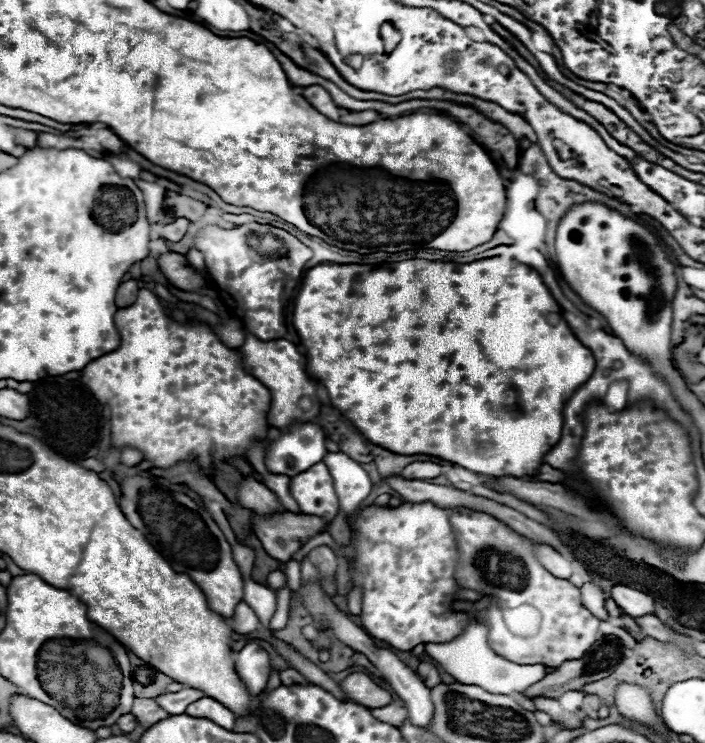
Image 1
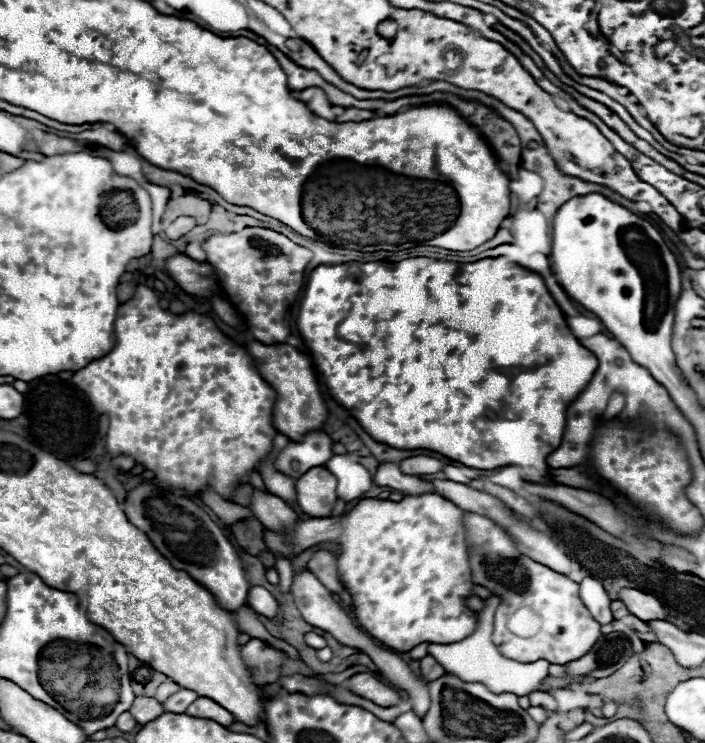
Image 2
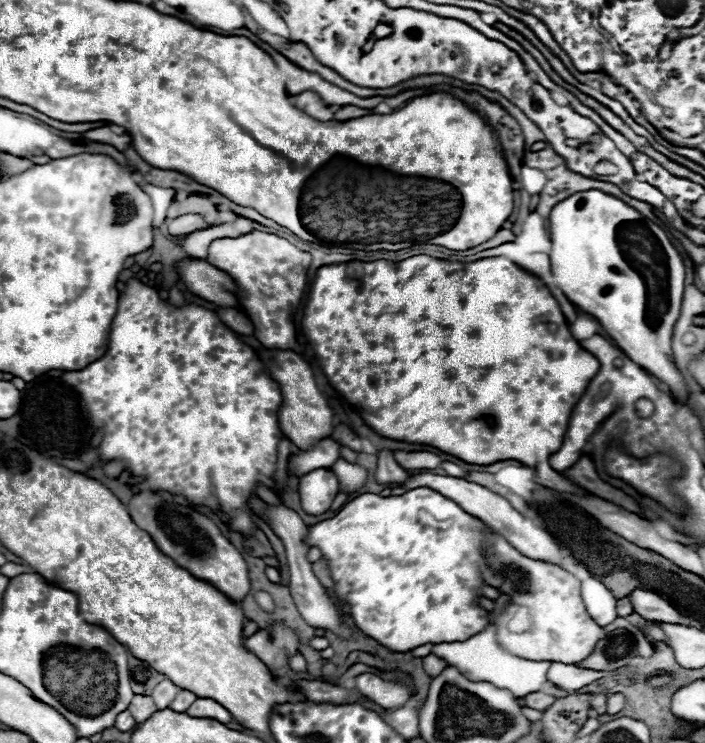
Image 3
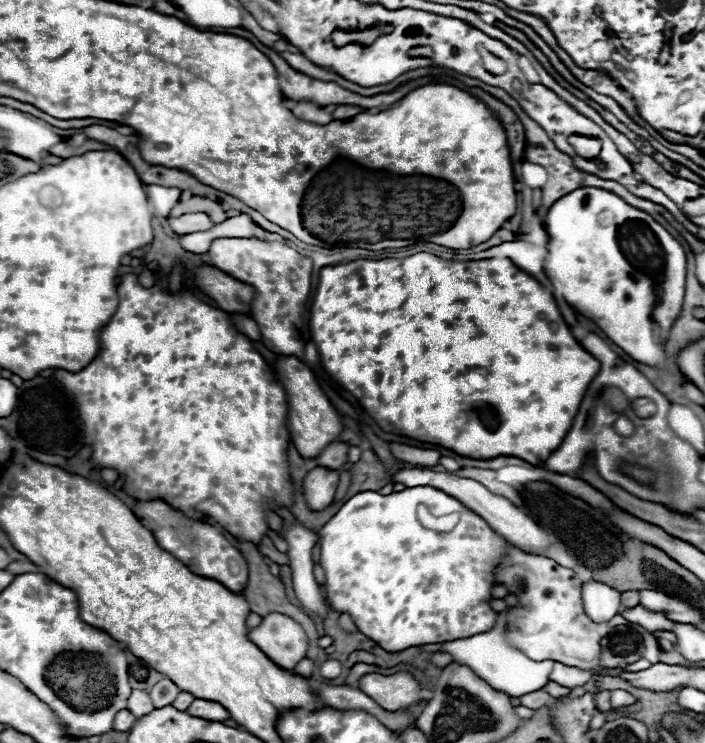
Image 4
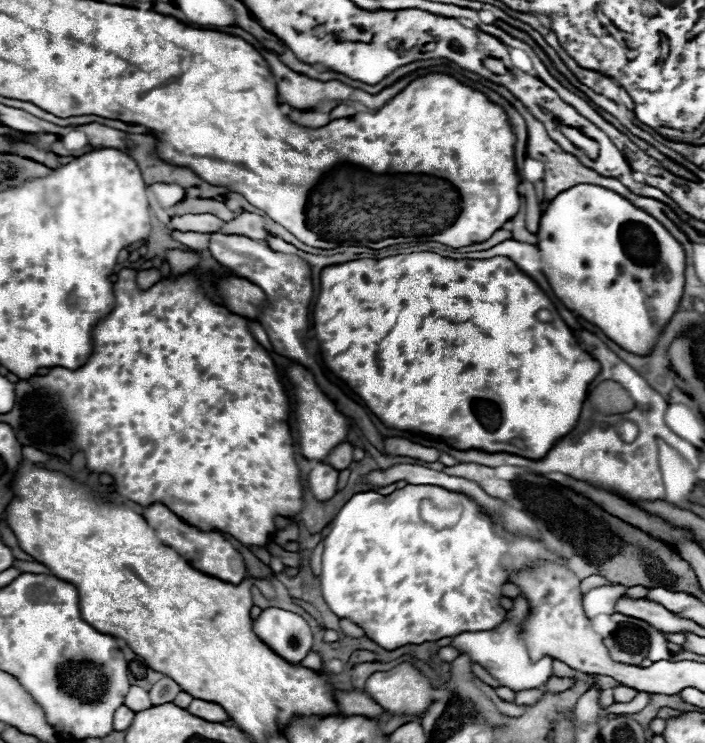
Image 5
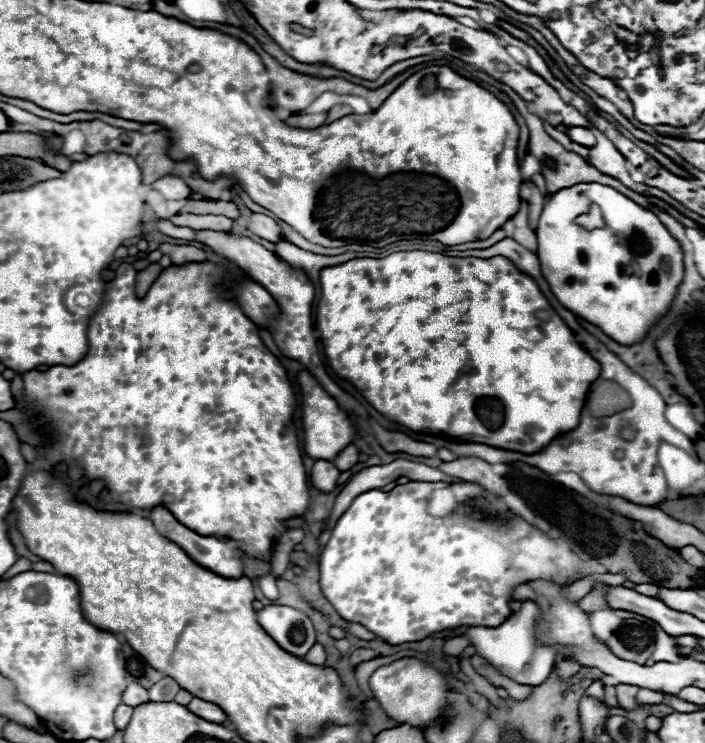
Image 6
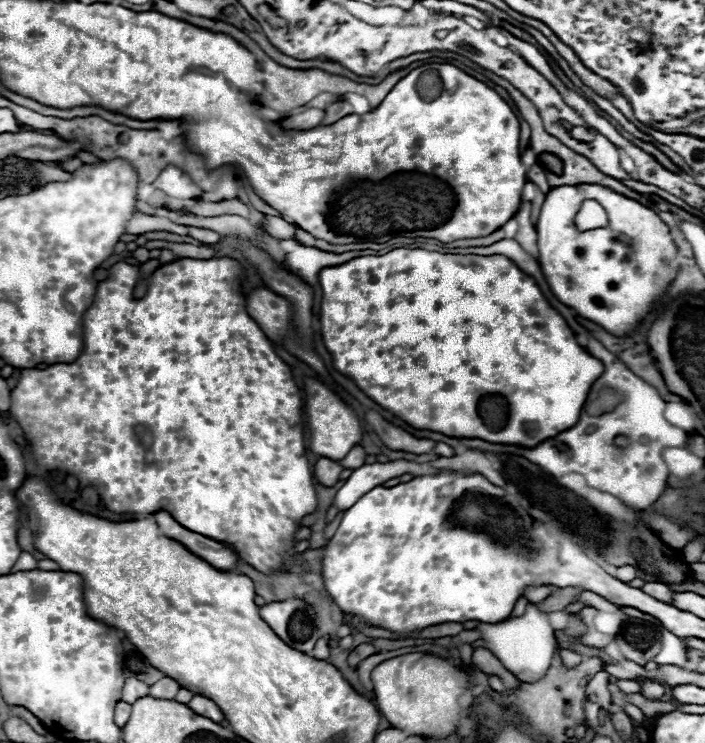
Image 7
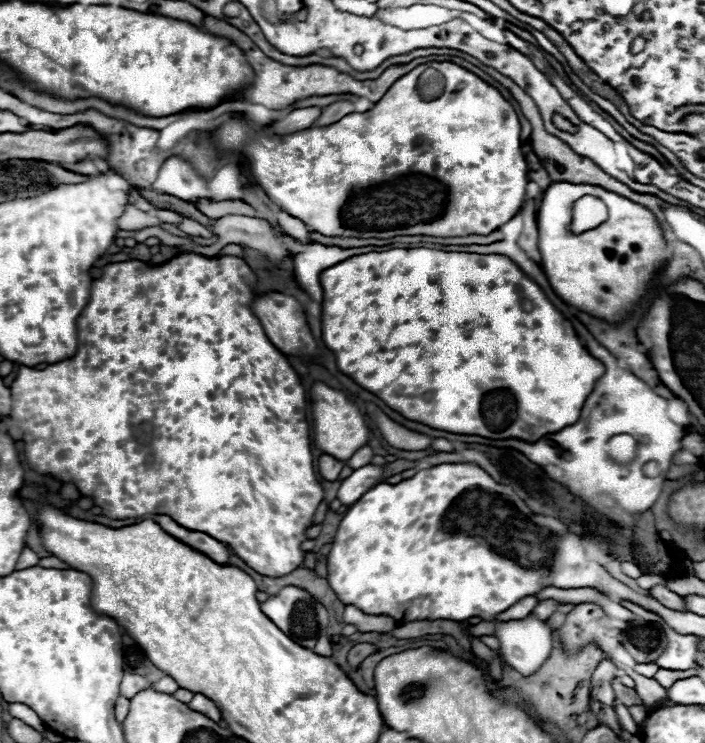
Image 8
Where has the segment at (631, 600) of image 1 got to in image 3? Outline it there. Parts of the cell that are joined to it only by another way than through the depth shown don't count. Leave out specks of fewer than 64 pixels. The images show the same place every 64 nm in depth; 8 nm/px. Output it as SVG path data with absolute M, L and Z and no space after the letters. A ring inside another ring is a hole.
M634 590L634 592L630 592L630 596L632 596L634 612L642 614L644 618L670 622L670 624L682 624L686 620L686 616L678 608L674 608L672 604L668 604L664 598L660 598L654 592Z

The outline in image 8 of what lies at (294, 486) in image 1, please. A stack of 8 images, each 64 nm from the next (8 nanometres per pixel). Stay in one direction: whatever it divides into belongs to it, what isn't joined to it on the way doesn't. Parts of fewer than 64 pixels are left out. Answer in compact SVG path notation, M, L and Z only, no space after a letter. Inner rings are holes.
M322 454L320 460L318 460L318 472L326 480L338 480L338 474L340 474L342 468L344 468L344 462L336 460L330 454Z

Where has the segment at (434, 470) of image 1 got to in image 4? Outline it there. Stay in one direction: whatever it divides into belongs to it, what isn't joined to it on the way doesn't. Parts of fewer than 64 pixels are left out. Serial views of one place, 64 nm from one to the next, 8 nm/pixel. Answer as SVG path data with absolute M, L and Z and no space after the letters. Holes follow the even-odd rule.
M392 442L390 452L394 458L410 462L410 464L418 464L418 466L434 466L440 460L440 452L436 450L422 450L422 448L400 444L400 442Z

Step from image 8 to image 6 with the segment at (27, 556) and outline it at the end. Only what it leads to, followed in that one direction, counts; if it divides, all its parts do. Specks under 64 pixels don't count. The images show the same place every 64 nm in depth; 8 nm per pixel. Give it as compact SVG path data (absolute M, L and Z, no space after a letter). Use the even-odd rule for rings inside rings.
M18 558L16 564L14 564L2 578L12 578L12 576L16 576L18 572L28 572L30 568L32 568L32 562L30 562L28 558Z

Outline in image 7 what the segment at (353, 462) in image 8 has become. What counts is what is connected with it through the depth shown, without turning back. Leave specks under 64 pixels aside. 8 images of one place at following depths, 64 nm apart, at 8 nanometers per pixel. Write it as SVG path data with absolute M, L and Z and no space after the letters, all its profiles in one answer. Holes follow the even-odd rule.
M362 446L352 448L352 450L348 452L348 456L340 460L340 464L342 464L344 468L352 468L352 470L354 470L354 468L364 466L364 462L366 462L366 450L364 450Z

